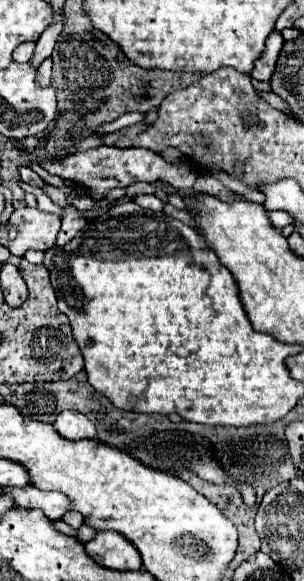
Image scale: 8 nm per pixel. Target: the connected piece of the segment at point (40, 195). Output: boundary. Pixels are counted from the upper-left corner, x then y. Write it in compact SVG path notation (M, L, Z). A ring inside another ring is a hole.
M20 180L20 185L26 193L33 193L37 198L37 208L39 210L56 214L60 218L63 216L63 210L53 203L53 201L49 198L47 194L45 194L42 190L36 189L29 184Z

